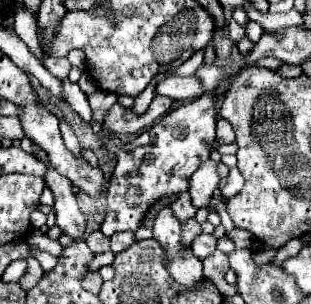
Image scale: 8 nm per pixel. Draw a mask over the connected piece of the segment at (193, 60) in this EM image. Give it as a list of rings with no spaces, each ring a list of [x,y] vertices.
[[[204,49],[195,52],[190,59],[188,59],[178,68],[174,69],[173,72],[181,77],[194,75],[196,70],[204,62],[204,54]]]

